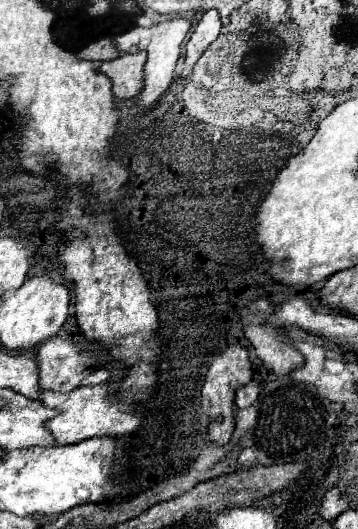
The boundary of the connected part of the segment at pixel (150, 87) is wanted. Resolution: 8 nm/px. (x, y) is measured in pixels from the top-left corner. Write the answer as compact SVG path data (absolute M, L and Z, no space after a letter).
M174 18L174 20L166 20L160 24L154 24L150 28L130 28L118 36L114 36L114 44L122 54L132 54L132 52L140 52L146 50L148 52L148 60L144 66L144 88L138 94L138 108L154 108L160 100L160 96L170 88L172 80L174 80L174 68L176 62L180 58L180 44L186 38L190 30L190 20L186 18Z

